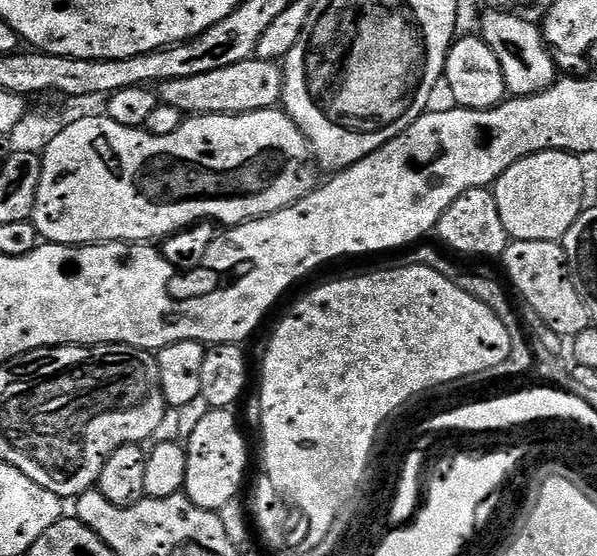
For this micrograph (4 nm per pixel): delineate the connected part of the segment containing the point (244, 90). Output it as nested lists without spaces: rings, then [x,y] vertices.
[[[252,59],[221,67],[221,71],[205,71],[205,75],[189,75],[189,79],[169,79],[158,86],[160,102],[177,107],[184,115],[241,115],[262,109],[274,109],[283,99],[283,70],[276,62]]]

